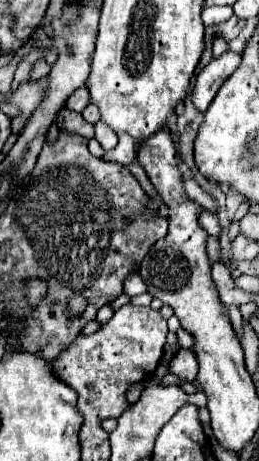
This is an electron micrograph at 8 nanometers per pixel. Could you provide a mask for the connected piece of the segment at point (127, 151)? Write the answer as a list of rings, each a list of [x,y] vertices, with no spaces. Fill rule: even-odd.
[[[121,135],[121,141],[115,149],[105,153],[107,161],[117,162],[119,165],[131,165],[135,161],[135,141],[129,135]]]

